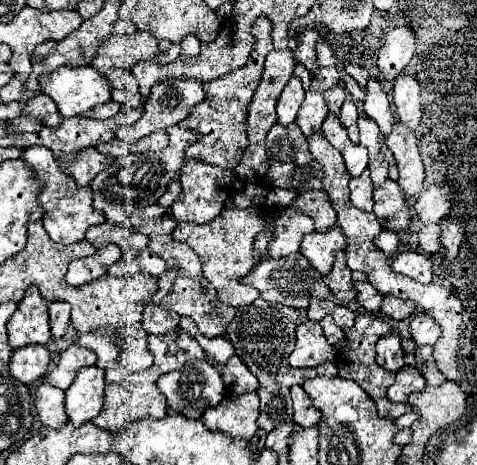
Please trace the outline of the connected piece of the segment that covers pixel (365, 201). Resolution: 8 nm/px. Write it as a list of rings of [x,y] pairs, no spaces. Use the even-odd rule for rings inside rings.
[[[365,170],[359,178],[351,178],[349,188],[351,188],[351,202],[361,210],[371,212],[373,210],[373,184],[369,178],[369,170]]]

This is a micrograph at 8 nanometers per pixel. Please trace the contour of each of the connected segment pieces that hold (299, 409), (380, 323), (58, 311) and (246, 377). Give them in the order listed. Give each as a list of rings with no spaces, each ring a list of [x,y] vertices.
[[[301,386],[291,388],[291,398],[293,398],[293,408],[295,408],[295,416],[293,416],[295,424],[307,428],[319,422],[319,410],[313,406],[313,402],[309,400],[309,394]]]
[[[367,312],[359,314],[359,316],[355,318],[355,324],[345,330],[345,338],[347,338],[347,342],[351,344],[351,352],[343,352],[343,354],[339,356],[341,360],[335,360],[335,364],[339,366],[339,376],[357,380],[357,384],[373,398],[373,402],[377,404],[377,410],[379,410],[379,418],[397,420],[401,414],[411,412],[411,406],[409,406],[409,404],[393,404],[393,402],[387,400],[387,388],[393,384],[395,374],[389,372],[389,370],[383,370],[383,368],[375,362],[375,344],[377,344],[377,340],[379,340],[385,332],[393,332],[393,328],[385,322],[385,318],[381,318],[381,316],[377,316],[377,314],[367,314]]]
[[[55,300],[49,304],[49,320],[51,320],[53,338],[59,338],[65,334],[67,326],[69,326],[69,310],[71,310],[71,304],[67,304],[67,302]]]
[[[233,356],[225,364],[223,382],[231,394],[247,394],[247,392],[255,392],[259,388],[255,374],[251,374],[251,370],[237,356]]]

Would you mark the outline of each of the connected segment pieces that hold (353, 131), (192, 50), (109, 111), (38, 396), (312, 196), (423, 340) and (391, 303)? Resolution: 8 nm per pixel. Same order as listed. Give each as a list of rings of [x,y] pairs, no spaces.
[[[345,100],[343,102],[343,108],[341,108],[341,114],[339,114],[339,120],[341,124],[345,126],[349,138],[353,144],[359,144],[359,128],[357,128],[357,106],[351,102],[351,100]]]
[[[195,34],[186,36],[181,42],[181,48],[183,48],[181,56],[197,56],[197,54],[199,54],[199,44],[201,44],[201,42],[199,42],[199,38],[197,38]]]
[[[111,100],[111,102],[107,102],[107,104],[95,106],[93,110],[87,110],[83,116],[87,116],[87,118],[101,118],[101,120],[105,120],[105,118],[115,116],[119,110],[121,110],[121,106],[119,106],[115,100]]]
[[[49,384],[37,386],[33,402],[35,402],[35,410],[37,410],[43,426],[57,430],[59,426],[63,426],[63,422],[67,422],[63,396],[65,396],[63,390],[59,390],[55,386],[49,386]]]
[[[325,190],[301,192],[299,198],[295,200],[293,208],[299,208],[307,216],[311,216],[317,232],[327,232],[333,224],[337,224],[337,214],[335,214]]]
[[[419,314],[413,318],[411,326],[409,326],[411,338],[417,344],[427,344],[427,346],[435,346],[435,342],[439,340],[439,324],[427,316],[427,314]]]
[[[385,296],[381,312],[391,320],[405,320],[415,312],[415,304],[411,300],[399,300],[397,296]]]

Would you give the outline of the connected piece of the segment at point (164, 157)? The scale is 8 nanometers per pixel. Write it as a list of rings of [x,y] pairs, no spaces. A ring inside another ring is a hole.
[[[169,126],[169,146],[163,152],[143,152],[143,154],[127,154],[123,158],[115,158],[107,170],[103,170],[99,176],[91,180],[93,190],[93,206],[95,210],[103,212],[105,218],[117,226],[127,226],[127,216],[133,210],[147,208],[151,204],[157,204],[157,200],[167,190],[167,184],[171,180],[177,180],[183,166],[183,152],[197,142],[197,134],[191,130],[183,130],[181,126]]]

